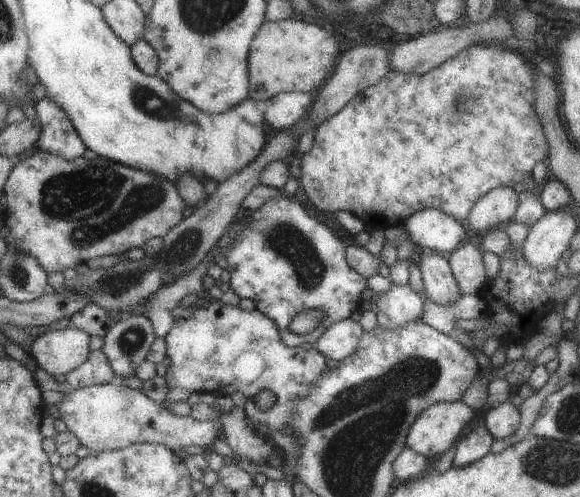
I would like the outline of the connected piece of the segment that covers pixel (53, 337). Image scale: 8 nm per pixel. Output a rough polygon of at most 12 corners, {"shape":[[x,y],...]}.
{"shape":[[76,328],[38,335],[27,349],[50,376],[87,356],[89,335]]}

